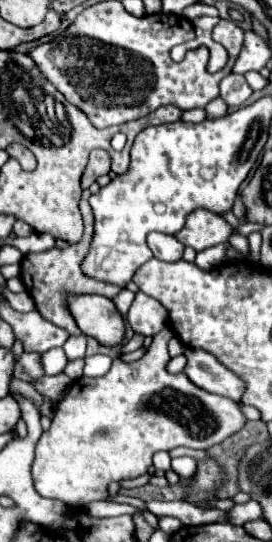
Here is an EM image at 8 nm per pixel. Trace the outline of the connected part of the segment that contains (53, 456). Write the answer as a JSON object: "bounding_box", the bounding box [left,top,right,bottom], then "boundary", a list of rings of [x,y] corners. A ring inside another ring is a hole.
{"bounding_box":[33,328,247,506],"boundary":[[[163,328],[153,336],[149,350],[137,362],[121,362],[113,360],[111,370],[99,378],[79,378],[71,386],[69,394],[57,406],[57,414],[51,422],[51,428],[41,434],[35,446],[35,462],[33,462],[33,480],[35,490],[45,498],[57,498],[65,504],[85,506],[95,500],[107,498],[107,484],[119,482],[125,478],[137,478],[147,472],[151,466],[151,458],[159,450],[171,450],[175,446],[187,446],[195,450],[207,450],[215,444],[221,444],[235,432],[239,432],[247,418],[241,412],[241,404],[205,392],[197,388],[185,374],[169,374],[165,370],[169,362],[167,342],[171,340],[171,328]]]}

